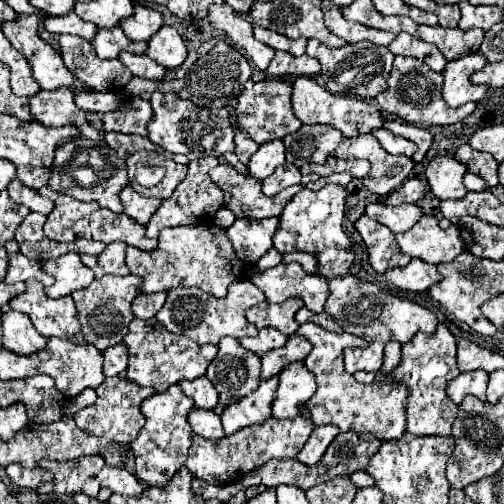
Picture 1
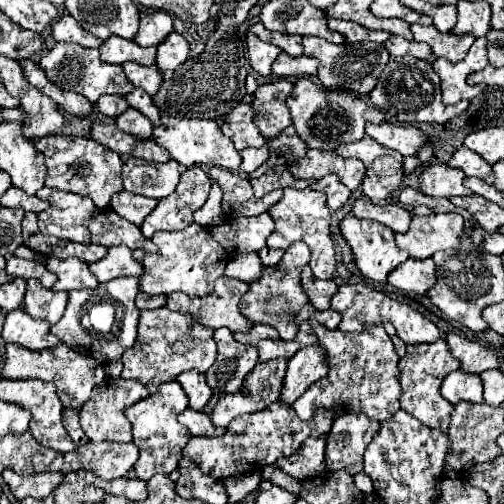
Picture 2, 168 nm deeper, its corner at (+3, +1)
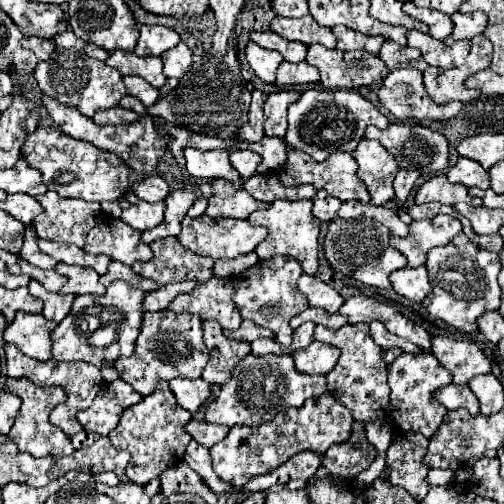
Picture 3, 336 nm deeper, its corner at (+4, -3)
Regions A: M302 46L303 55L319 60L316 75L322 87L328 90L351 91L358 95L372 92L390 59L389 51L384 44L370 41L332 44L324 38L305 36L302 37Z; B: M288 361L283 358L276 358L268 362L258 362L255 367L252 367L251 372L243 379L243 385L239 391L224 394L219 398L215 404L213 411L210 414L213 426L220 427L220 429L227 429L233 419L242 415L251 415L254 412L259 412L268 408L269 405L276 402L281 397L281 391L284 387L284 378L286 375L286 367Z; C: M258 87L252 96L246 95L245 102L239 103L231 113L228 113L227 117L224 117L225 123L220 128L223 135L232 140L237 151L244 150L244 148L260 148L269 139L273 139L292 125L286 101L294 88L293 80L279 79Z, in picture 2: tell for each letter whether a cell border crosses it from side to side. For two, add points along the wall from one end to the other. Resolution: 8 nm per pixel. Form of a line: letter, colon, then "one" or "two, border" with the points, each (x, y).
A: one
B: one
C: two, border (252, 96), (250, 100), (253, 109), (254, 125), (268, 140)

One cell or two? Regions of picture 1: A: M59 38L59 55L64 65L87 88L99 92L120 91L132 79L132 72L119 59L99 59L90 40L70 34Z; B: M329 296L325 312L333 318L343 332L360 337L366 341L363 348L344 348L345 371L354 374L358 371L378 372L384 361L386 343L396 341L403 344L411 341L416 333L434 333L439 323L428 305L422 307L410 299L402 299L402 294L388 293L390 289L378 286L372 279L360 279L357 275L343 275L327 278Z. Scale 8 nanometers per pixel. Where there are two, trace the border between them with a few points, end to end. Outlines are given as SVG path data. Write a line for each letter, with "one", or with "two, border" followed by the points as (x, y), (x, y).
A: one
B: one

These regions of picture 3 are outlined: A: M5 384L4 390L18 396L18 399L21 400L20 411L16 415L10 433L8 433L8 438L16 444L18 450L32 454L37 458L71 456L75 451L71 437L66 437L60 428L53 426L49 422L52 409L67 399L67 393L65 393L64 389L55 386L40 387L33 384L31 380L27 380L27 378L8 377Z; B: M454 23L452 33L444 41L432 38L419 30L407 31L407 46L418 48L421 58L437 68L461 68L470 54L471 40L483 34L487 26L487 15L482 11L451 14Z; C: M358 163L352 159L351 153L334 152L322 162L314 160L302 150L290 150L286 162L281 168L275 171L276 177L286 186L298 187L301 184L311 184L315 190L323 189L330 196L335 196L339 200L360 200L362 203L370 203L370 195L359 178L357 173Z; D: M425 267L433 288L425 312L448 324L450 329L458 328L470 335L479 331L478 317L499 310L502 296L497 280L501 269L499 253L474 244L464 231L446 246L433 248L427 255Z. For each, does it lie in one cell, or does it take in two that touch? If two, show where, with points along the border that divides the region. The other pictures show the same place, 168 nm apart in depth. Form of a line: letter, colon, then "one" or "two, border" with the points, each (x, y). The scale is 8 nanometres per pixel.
A: one
B: two, border (442, 41), (448, 45), (456, 40), (470, 41)
C: one
D: one

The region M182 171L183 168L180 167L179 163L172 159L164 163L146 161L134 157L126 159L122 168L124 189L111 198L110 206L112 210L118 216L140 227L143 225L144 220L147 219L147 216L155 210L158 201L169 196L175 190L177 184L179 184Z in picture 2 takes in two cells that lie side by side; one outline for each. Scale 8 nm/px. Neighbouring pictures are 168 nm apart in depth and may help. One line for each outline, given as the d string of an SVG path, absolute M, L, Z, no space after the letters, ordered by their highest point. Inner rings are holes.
M130 157L122 168L123 187L131 194L161 201L175 190L182 171L179 163L172 159L158 163Z
M123 189L123 191L111 198L110 206L118 216L140 227L143 225L144 220L147 219L147 216L155 210L157 204L156 199L131 194L131 192L126 192Z

